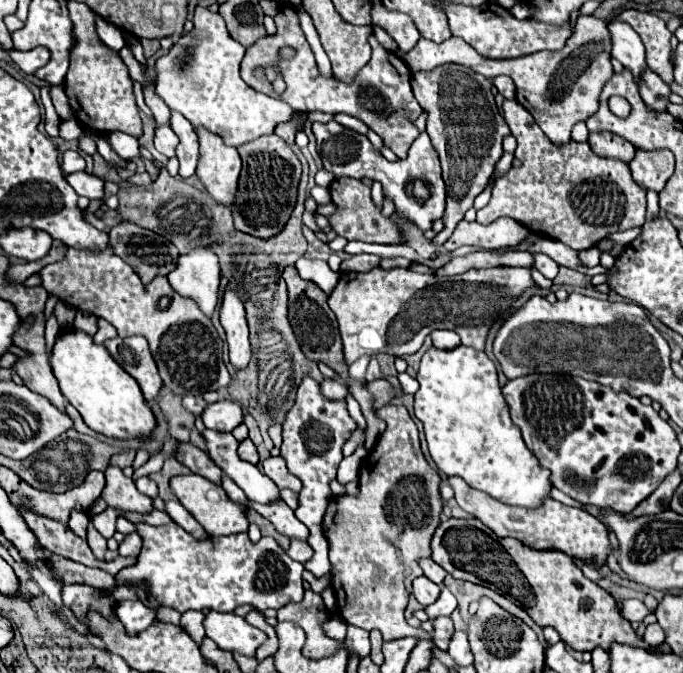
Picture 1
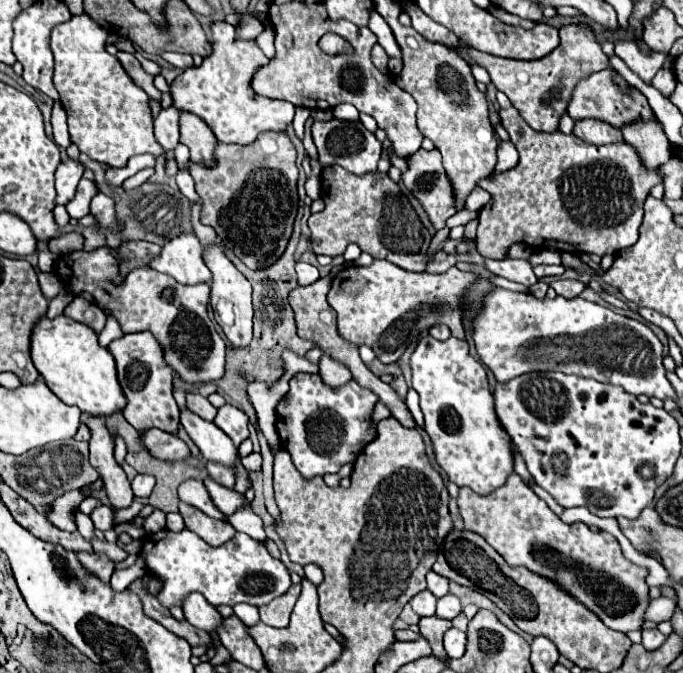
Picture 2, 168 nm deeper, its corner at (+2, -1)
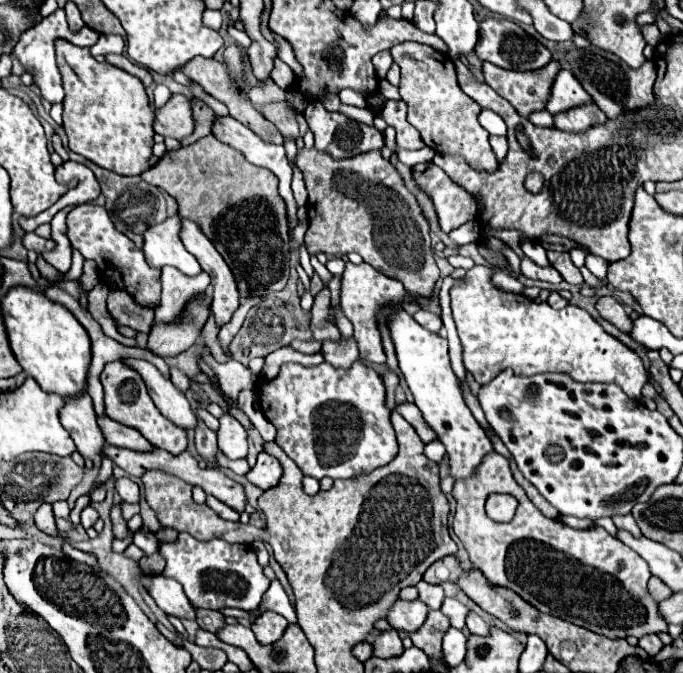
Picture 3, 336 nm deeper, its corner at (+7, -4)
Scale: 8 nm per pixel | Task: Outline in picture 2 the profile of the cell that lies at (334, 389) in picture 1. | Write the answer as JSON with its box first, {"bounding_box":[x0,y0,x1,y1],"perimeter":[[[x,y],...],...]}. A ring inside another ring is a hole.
{"bounding_box":[319,355,351,385],"perimeter":[[[329,355],[321,357],[319,373],[327,385],[345,385],[345,381],[351,379],[351,371],[343,363],[331,359]]]}

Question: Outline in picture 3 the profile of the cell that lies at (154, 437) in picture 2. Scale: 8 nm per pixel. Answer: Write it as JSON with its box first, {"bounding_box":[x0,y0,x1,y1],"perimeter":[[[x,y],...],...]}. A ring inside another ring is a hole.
{"bounding_box":[98,416,152,452],"perimeter":[[[108,416],[98,418],[98,426],[106,438],[108,444],[112,446],[120,446],[120,448],[128,448],[128,450],[136,450],[136,452],[148,452],[148,448],[152,448],[152,444],[148,444],[148,440],[144,440],[144,436],[128,426],[122,426],[114,420],[110,420]]]}

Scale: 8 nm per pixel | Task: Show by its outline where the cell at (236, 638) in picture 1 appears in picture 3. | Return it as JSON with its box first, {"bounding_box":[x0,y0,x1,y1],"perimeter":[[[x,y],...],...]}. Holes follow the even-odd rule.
{"bounding_box":[140,574,196,620],"perimeter":[[[142,574],[140,582],[144,584],[144,588],[148,588],[150,596],[166,614],[176,616],[180,620],[196,620],[196,608],[190,604],[188,596],[184,596],[184,588],[180,588],[176,580],[164,578],[162,574]]]}

